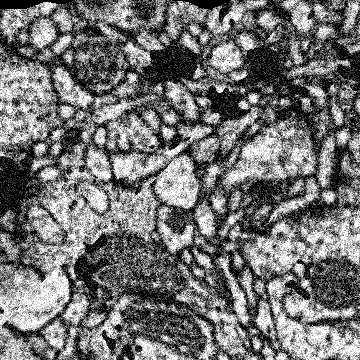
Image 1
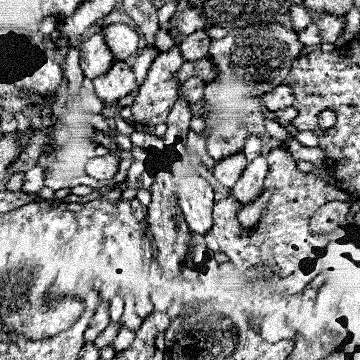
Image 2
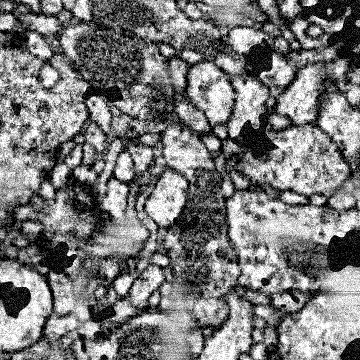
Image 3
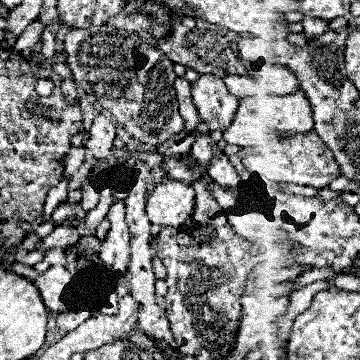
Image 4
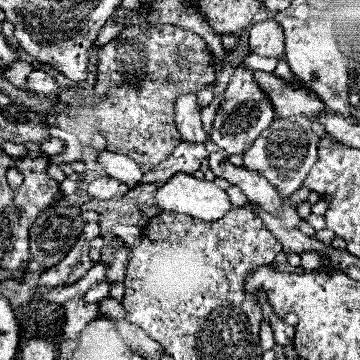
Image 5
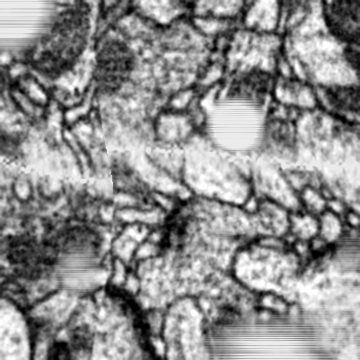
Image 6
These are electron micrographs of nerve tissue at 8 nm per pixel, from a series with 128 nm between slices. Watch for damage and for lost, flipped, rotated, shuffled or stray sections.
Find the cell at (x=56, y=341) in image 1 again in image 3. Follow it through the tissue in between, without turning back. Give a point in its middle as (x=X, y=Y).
(x=57, y=325)

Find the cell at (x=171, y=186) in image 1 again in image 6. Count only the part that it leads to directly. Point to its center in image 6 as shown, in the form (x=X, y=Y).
(x=205, y=178)

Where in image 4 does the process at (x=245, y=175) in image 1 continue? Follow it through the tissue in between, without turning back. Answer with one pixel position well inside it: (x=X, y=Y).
(x=307, y=161)

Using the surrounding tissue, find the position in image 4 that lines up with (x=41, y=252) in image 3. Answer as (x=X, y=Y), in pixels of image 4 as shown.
(x=41, y=259)

